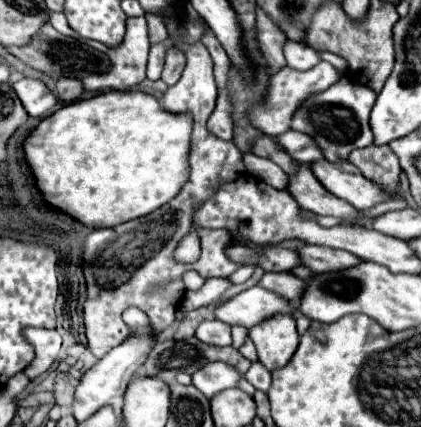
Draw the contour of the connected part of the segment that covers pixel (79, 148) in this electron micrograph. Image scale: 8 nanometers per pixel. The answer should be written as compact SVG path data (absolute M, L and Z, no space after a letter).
M104 92L62 106L44 118L22 142L24 160L44 202L86 228L110 228L146 216L172 200L188 180L192 116L164 112L160 102L142 92Z

